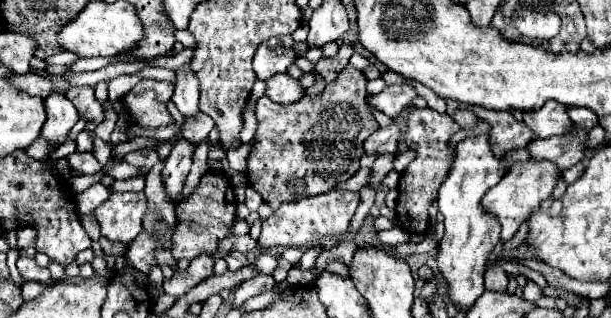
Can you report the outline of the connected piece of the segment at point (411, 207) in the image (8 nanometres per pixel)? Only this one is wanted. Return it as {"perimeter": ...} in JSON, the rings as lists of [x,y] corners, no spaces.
{"perimeter":[[[409,109],[409,119],[407,119],[408,130],[405,141],[409,149],[417,151],[417,157],[409,167],[401,173],[399,179],[399,199],[397,199],[397,219],[399,225],[409,229],[411,233],[425,235],[429,229],[429,203],[437,195],[439,185],[447,177],[447,171],[451,169],[451,155],[453,151],[449,149],[449,141],[453,134],[461,130],[461,127],[449,117],[449,115],[439,115],[433,109]]]}

